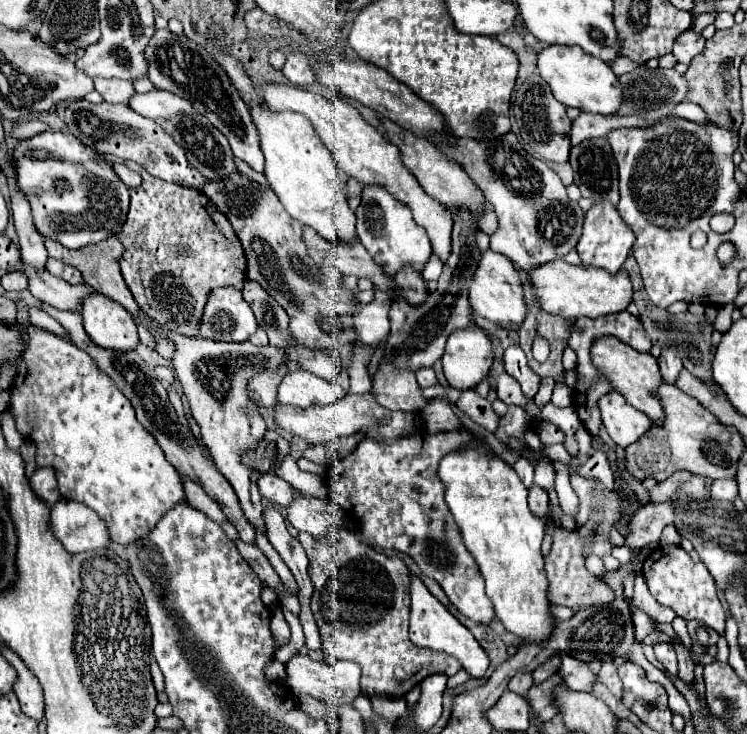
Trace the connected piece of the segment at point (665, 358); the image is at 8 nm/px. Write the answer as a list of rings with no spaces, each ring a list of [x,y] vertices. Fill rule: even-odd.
[[[662,347],[658,363],[660,363],[660,371],[662,371],[664,381],[672,385],[676,381],[678,373],[682,371],[682,361],[680,361],[678,353],[674,351],[674,347]]]

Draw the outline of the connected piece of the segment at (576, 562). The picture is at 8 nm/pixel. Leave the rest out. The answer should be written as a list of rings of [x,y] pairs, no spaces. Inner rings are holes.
[[[556,525],[554,541],[550,547],[550,553],[546,557],[546,575],[550,581],[550,599],[554,605],[566,605],[574,611],[592,607],[592,605],[608,605],[614,601],[614,593],[610,587],[600,581],[598,577],[590,575],[584,561],[586,561],[586,545],[592,541],[592,537],[586,535],[586,529],[574,529],[566,531],[564,527]]]

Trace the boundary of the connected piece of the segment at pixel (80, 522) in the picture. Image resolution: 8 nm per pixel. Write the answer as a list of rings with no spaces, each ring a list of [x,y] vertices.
[[[60,499],[50,513],[50,529],[68,553],[104,549],[110,545],[106,523],[102,523],[90,507],[78,501]]]

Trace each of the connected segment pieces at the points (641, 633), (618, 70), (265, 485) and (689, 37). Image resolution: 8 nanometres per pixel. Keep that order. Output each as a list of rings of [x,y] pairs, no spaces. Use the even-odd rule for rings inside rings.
[[[628,601],[628,605],[630,605],[630,613],[632,613],[632,623],[634,623],[634,641],[642,643],[642,639],[654,631],[654,625],[644,611],[636,609],[630,601]]]
[[[620,57],[616,63],[612,61],[610,67],[614,67],[614,73],[616,73],[616,75],[624,75],[624,73],[628,73],[628,71],[632,71],[632,69],[636,69],[636,67],[640,67],[640,63],[634,63],[634,61],[626,59],[626,57]]]
[[[272,473],[260,475],[258,489],[264,499],[270,499],[272,503],[278,503],[280,507],[288,507],[296,497],[296,489]]]
[[[686,29],[678,41],[674,43],[674,55],[680,63],[690,63],[696,55],[700,55],[704,51],[704,37],[694,33],[694,29]]]

